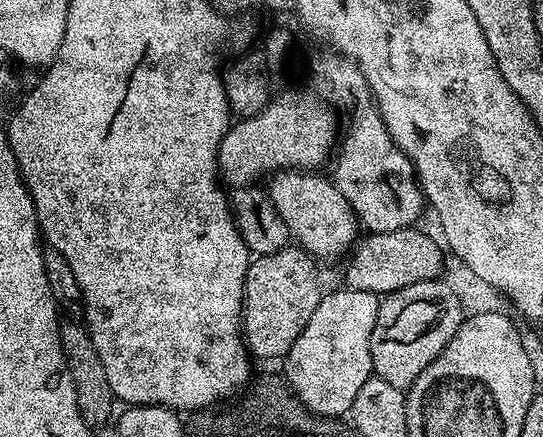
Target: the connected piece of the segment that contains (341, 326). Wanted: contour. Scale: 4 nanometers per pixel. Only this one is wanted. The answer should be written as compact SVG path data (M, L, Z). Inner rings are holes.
M340 286L336 292L328 291L323 300L313 310L313 318L309 318L309 326L301 330L301 338L293 342L285 357L287 377L285 383L295 393L296 398L311 412L328 418L342 418L350 413L353 398L357 398L357 390L365 386L365 382L373 375L371 370L371 335L377 322L377 310L380 297L373 292Z

